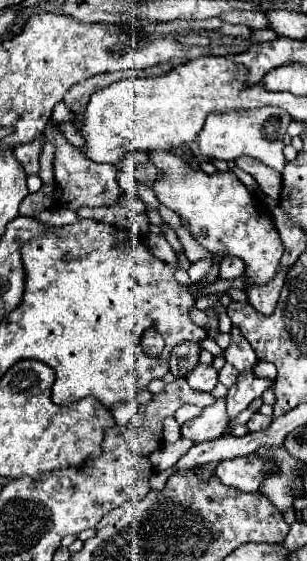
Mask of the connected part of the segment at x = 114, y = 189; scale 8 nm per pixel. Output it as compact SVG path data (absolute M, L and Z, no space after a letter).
M55 120L47 122L43 134L55 146L55 158L53 158L54 177L55 182L63 190L58 205L71 208L71 210L77 212L83 206L89 206L89 208L111 206L121 198L121 188L119 188L119 184L115 180L117 178L117 166L113 166L113 164L97 164L97 162L91 162L89 158L83 158L81 150L73 148L65 140L65 136L61 134Z

